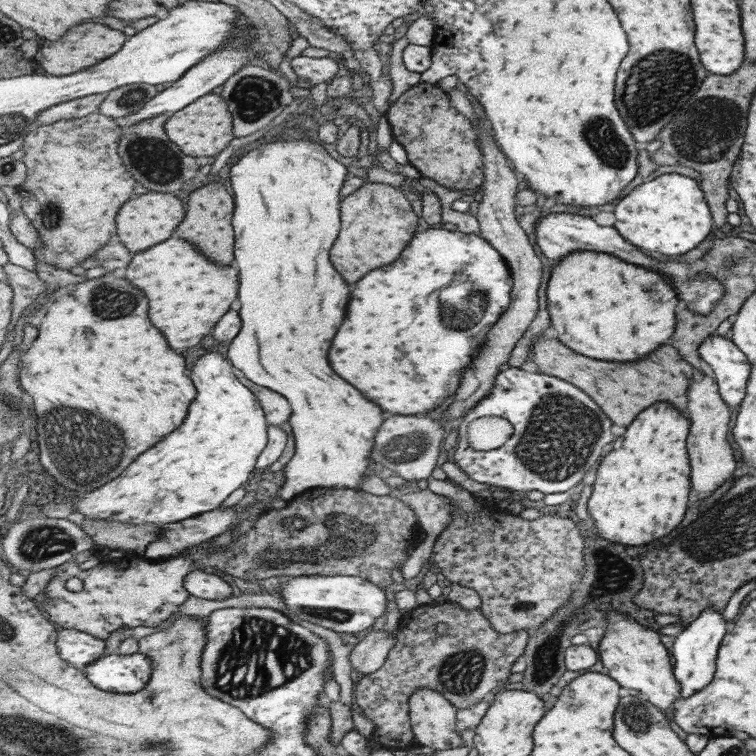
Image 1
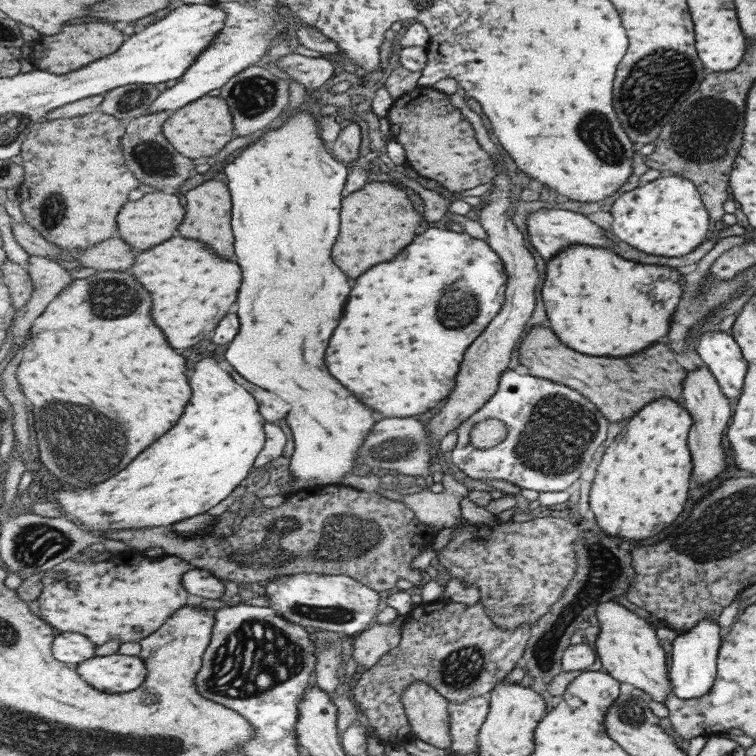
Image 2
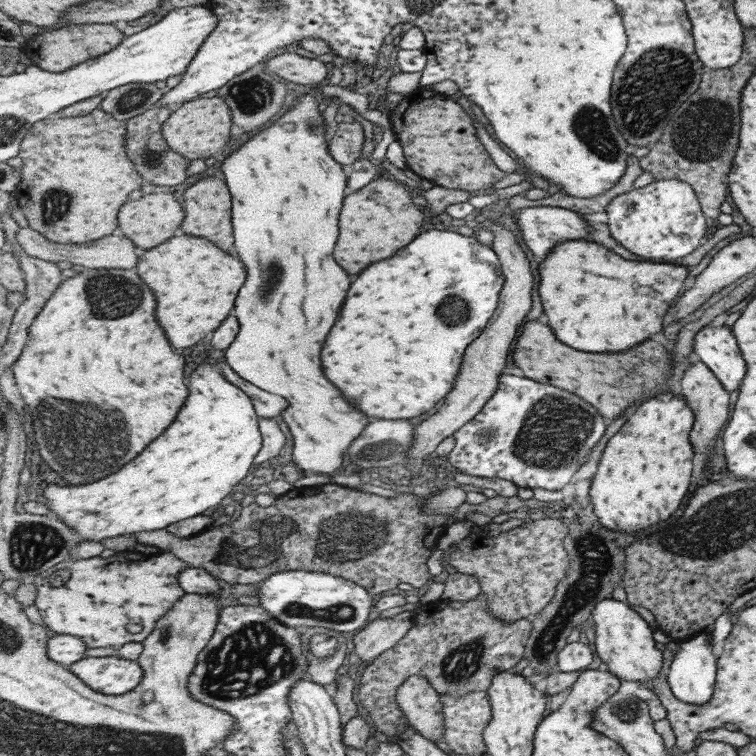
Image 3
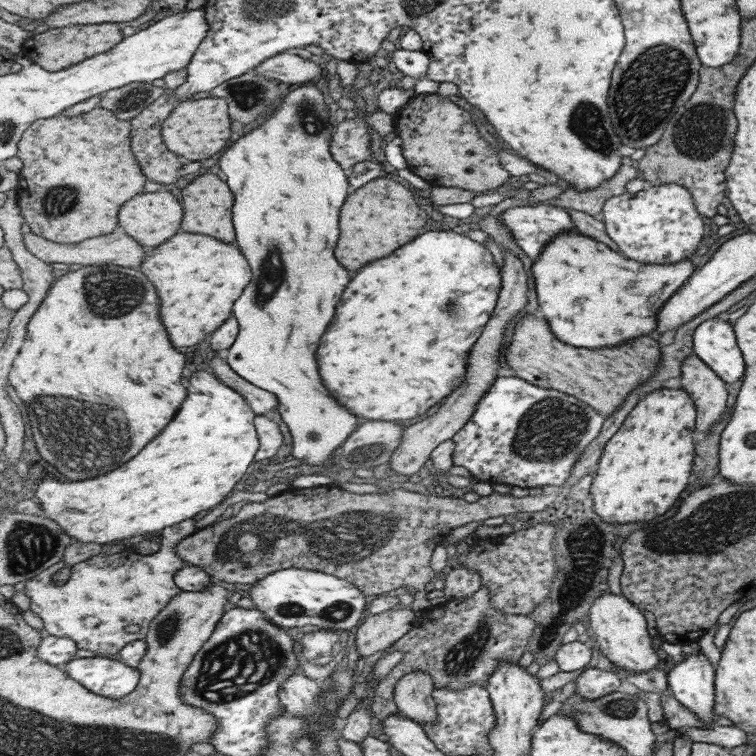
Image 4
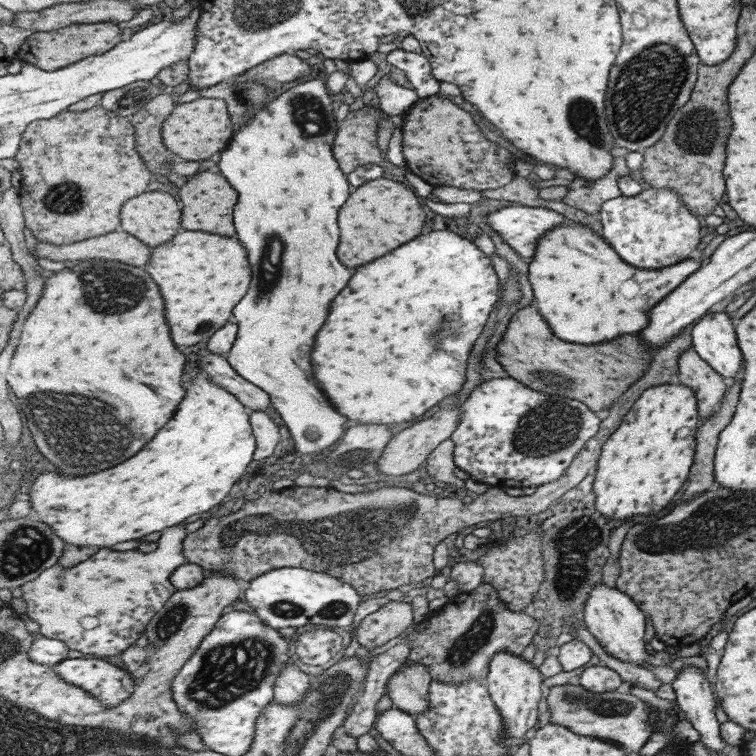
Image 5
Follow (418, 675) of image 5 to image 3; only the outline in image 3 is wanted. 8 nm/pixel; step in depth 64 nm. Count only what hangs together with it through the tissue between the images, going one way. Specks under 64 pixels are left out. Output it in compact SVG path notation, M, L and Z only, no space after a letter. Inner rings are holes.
M411 676L401 686L397 700L408 723L436 745L445 740L445 704L425 676Z

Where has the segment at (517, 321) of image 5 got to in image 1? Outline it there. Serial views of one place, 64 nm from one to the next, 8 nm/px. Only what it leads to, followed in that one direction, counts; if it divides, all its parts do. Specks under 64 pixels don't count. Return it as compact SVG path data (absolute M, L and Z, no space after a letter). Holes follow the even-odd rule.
M546 332L534 340L530 358L536 364L538 372L545 372L549 376L560 377L561 380L569 381L573 385L576 385L577 388L583 389L589 397L592 397L593 401L596 401L600 405L605 416L609 417L609 420L612 420L613 424L627 426L639 412L647 408L647 405L650 405L650 402L656 401L671 403L682 415L687 416L686 390L692 378L691 367L693 366L685 362L676 349L667 344L659 346L655 352L651 352L649 356L645 356L645 358L651 358L649 360L651 364L637 364L637 360L635 362L602 361L573 352L568 346L561 344L551 332Z

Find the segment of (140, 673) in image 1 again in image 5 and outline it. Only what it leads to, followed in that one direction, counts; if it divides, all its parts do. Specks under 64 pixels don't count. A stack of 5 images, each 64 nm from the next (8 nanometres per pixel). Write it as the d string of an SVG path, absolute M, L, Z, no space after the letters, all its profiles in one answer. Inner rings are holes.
M101 657L71 658L52 667L61 678L83 688L89 695L101 700L105 707L125 703L135 693L139 681Z

